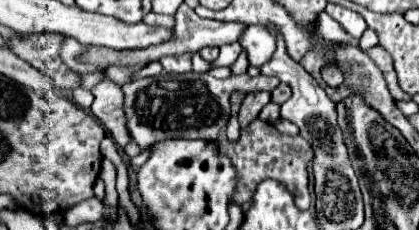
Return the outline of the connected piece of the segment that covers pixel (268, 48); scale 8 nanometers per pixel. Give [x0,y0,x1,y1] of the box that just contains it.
[239,26,275,68]

